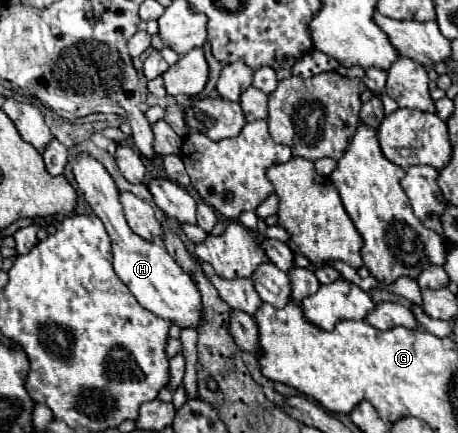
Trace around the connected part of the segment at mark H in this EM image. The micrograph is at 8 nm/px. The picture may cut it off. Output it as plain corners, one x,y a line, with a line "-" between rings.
78,153
72,161
72,173
76,179
78,189
84,193
86,201
90,203
92,211
100,217
104,223
110,239
112,239
112,251
114,251
114,271
116,275
124,281
124,285
132,291
132,295
138,299
138,303
152,311
158,317
170,319
172,323
178,323
180,327
196,327
200,321
200,311
202,311
202,301
196,285
192,279
176,265
176,261
168,255
164,247
158,247
136,233
128,227
122,205
118,201
118,187
106,167
90,157
88,153

